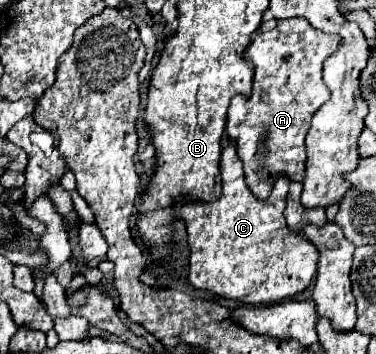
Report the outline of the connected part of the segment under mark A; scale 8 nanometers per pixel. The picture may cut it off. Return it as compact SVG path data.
M279 19L277 27L273 31L257 31L245 49L245 59L255 65L253 75L253 89L251 95L235 95L229 105L227 113L227 135L237 141L237 155L243 161L247 185L259 199L267 199L275 175L287 175L289 179L303 181L305 175L305 135L309 131L309 123L313 113L329 99L327 87L321 79L323 61L333 55L341 45L339 35L327 35L323 31L317 31L307 23L307 19Z

